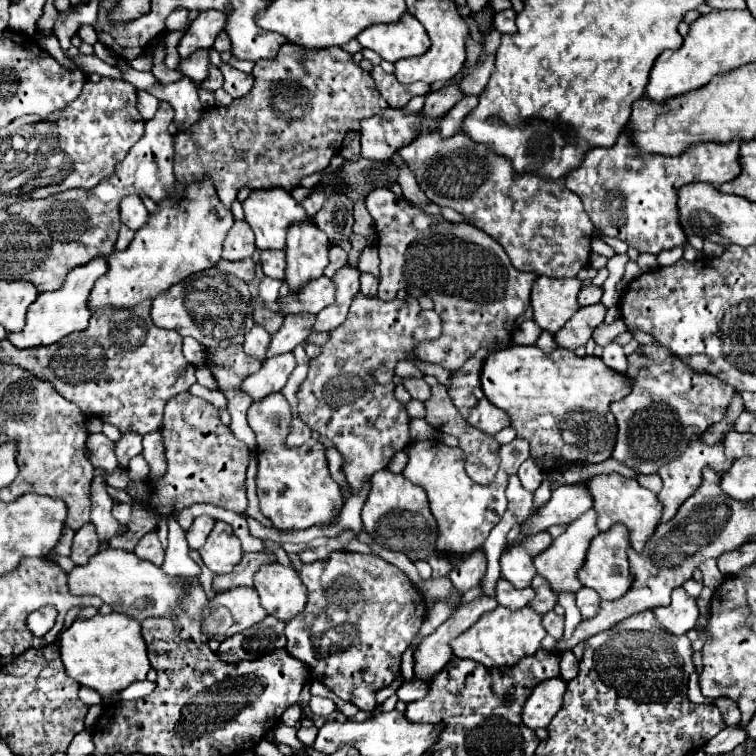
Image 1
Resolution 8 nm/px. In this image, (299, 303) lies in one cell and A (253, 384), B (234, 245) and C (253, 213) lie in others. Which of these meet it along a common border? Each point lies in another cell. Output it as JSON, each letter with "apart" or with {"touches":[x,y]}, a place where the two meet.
{"A":"apart","B":"apart","C":"apart"}

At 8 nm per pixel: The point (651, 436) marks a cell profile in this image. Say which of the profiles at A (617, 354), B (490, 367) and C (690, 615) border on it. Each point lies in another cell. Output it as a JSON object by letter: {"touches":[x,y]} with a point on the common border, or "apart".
{"A":{"touches":[627,365]},"B":{"touches":[613,415]},"C":"apart"}

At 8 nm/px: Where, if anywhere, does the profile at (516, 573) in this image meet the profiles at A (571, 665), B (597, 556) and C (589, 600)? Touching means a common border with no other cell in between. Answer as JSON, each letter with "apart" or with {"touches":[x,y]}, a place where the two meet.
{"A":"apart","B":"apart","C":"apart"}

